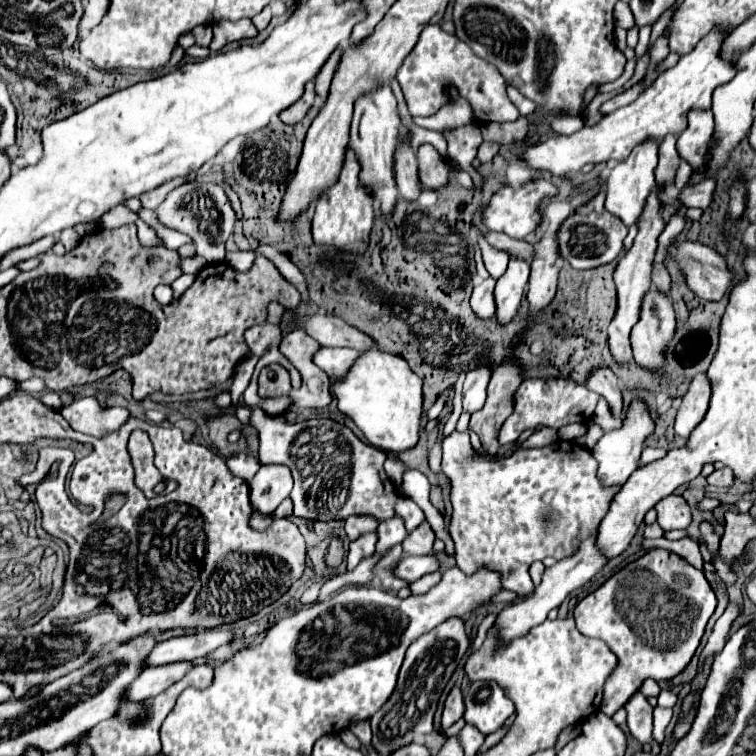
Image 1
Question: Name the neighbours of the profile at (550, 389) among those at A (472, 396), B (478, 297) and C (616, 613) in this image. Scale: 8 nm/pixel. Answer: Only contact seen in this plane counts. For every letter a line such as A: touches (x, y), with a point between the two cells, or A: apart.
A: apart
B: apart
C: apart

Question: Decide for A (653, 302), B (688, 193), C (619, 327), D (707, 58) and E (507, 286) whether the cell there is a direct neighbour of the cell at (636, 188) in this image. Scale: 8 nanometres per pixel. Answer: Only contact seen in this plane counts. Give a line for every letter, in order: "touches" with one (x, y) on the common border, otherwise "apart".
A: apart
B: apart
C: touches (643, 203)
D: touches (638, 144)
E: apart

